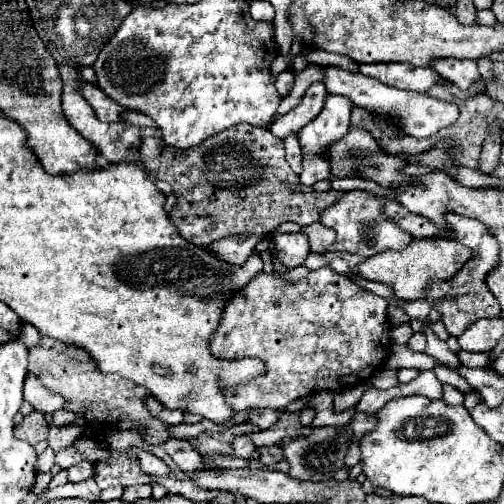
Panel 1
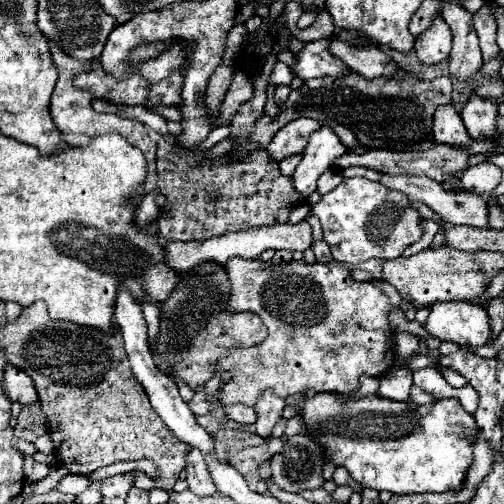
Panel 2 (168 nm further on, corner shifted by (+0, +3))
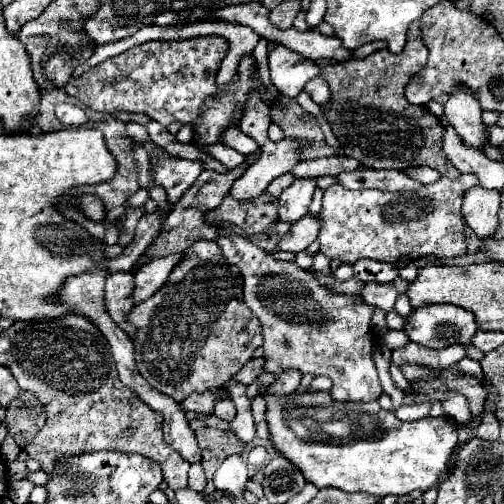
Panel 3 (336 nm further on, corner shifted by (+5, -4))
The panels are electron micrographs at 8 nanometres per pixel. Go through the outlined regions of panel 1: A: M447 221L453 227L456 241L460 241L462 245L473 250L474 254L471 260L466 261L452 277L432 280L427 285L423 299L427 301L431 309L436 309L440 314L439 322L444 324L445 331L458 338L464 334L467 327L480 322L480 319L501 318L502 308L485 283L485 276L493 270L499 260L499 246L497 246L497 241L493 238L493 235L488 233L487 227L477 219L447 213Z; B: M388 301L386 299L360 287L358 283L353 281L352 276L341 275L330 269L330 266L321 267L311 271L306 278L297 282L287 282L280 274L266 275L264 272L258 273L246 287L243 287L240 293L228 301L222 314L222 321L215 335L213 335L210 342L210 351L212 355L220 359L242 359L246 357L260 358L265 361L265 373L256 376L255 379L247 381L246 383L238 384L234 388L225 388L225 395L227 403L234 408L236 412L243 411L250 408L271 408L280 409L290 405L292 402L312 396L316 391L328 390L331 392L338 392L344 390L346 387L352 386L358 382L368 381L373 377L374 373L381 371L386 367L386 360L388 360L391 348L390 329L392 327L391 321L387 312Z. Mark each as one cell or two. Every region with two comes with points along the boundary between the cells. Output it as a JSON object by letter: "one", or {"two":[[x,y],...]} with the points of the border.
{"A":"one","B":"one"}

